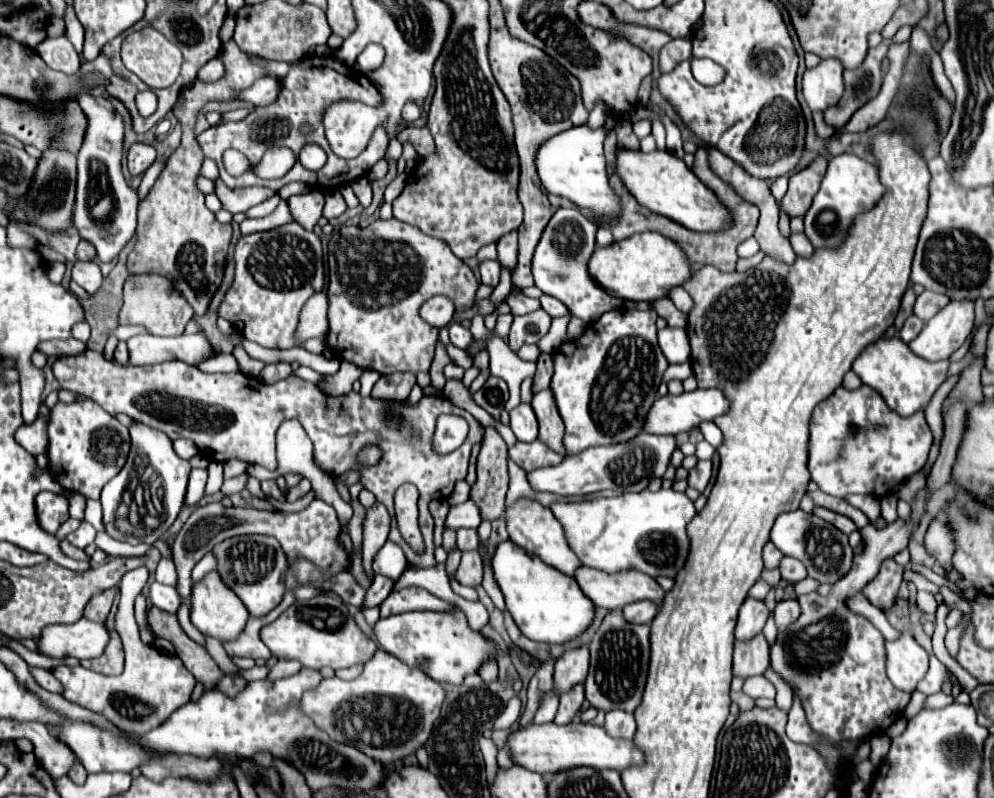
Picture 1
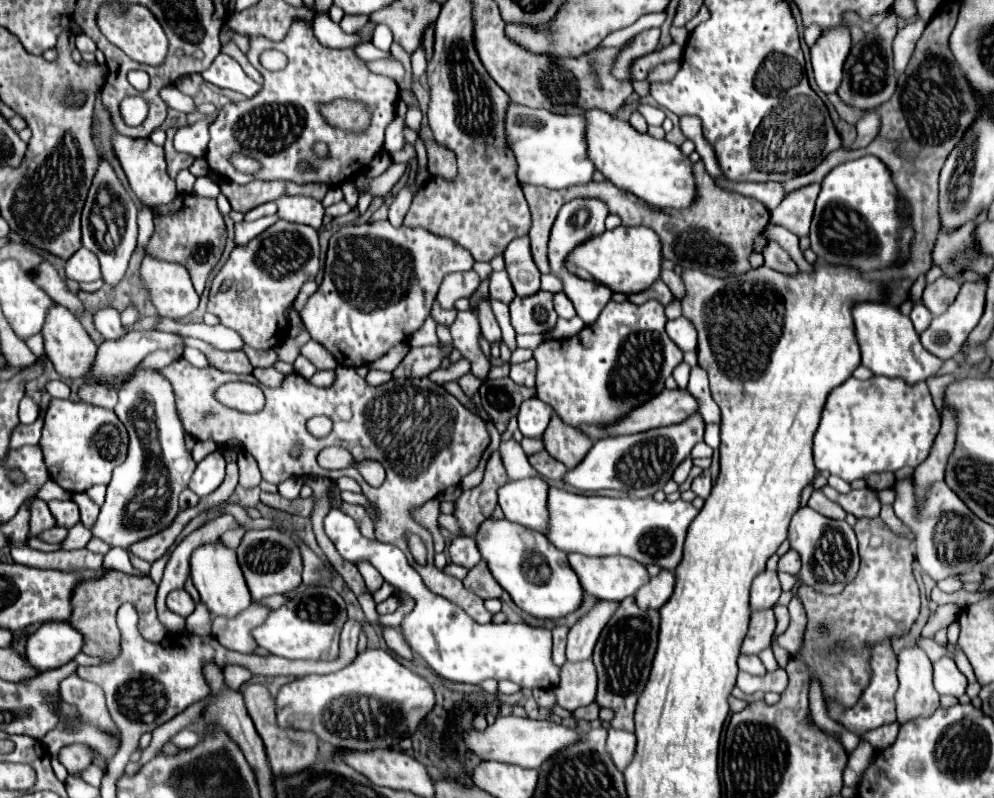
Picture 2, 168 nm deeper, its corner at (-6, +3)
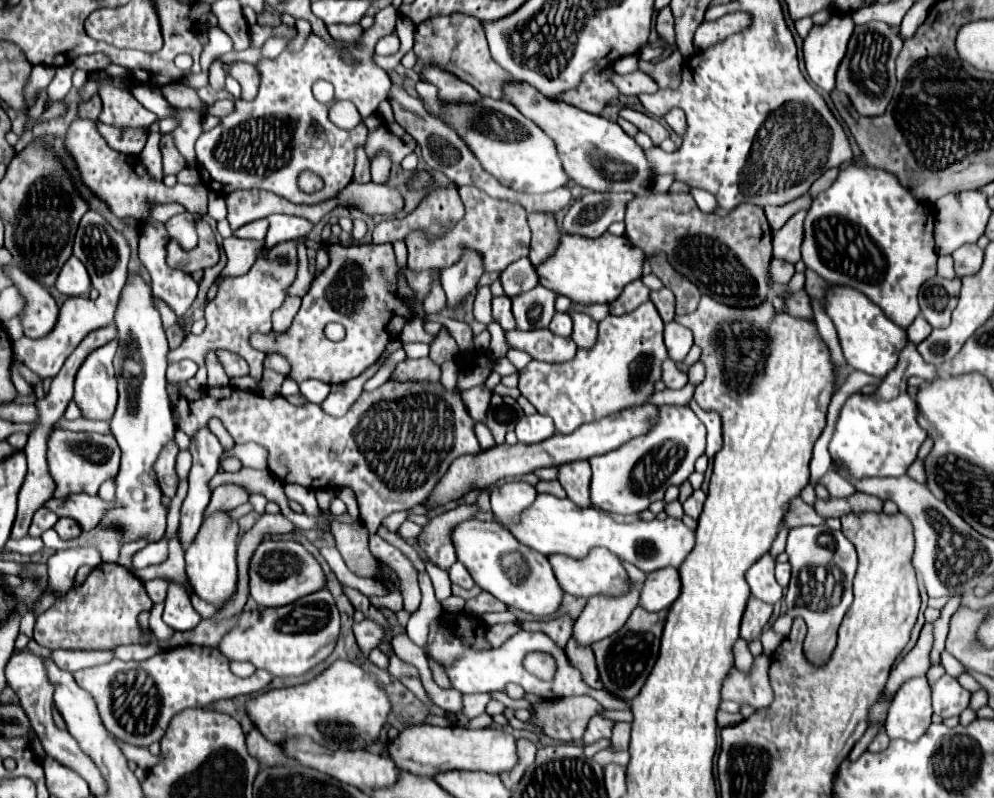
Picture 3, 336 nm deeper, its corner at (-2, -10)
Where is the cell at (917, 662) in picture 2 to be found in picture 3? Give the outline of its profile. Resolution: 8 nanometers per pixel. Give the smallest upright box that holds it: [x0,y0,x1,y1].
[884,677,932,741]

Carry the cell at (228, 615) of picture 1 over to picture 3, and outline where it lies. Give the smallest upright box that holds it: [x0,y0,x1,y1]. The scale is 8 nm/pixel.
[186,511,240,609]

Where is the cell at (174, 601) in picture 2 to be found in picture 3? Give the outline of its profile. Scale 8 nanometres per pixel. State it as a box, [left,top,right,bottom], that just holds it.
[164,581,202,631]

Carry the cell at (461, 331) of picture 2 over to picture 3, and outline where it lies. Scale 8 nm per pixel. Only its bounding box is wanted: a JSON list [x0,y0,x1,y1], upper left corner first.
[462,385,490,423]

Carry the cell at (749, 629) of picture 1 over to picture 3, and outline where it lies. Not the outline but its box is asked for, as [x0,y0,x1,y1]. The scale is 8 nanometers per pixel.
[746,553,782,605]

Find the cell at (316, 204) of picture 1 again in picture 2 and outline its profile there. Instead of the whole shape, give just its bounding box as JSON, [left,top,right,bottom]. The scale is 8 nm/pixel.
[276,196,324,230]

